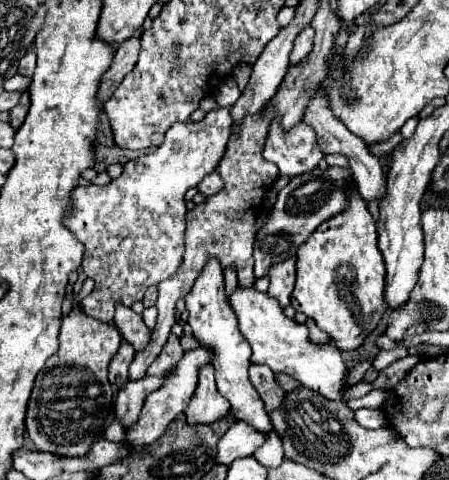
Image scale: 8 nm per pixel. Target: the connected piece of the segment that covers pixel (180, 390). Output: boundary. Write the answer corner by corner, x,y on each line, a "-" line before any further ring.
196,347
196,349
190,349
184,353
184,357
176,363
176,367
172,367
174,371
168,371
160,389
152,391
148,395
148,399
144,401
138,423
126,431
126,443
132,449
140,449
140,447
156,441
166,431
166,427
184,411
184,407
188,407
188,399
192,399
196,383
198,383
198,371
210,363
212,363
212,355
208,355
208,351
204,351
204,347

